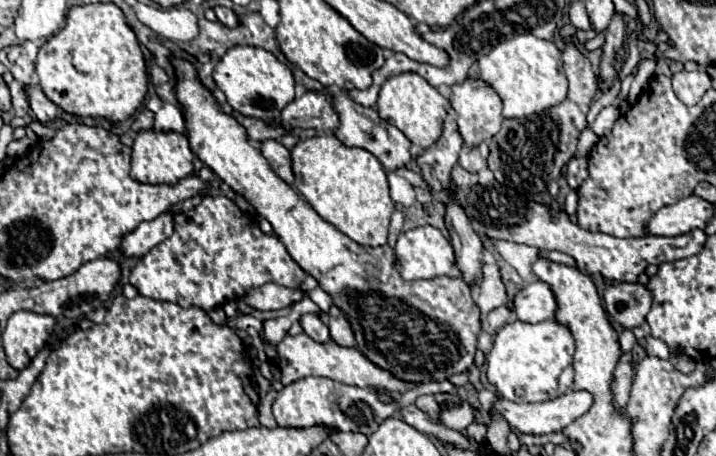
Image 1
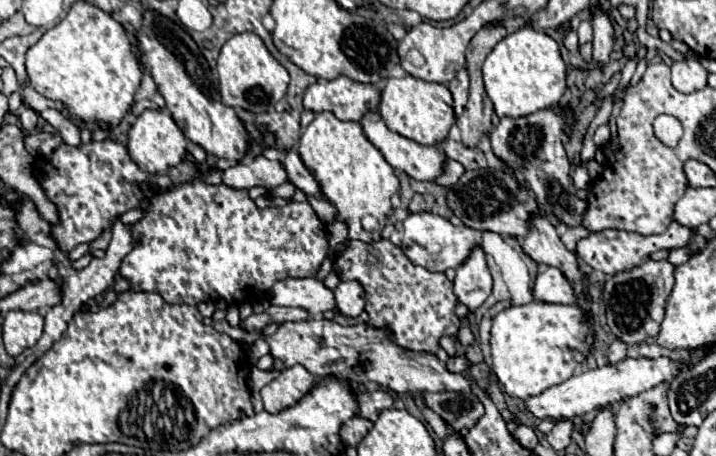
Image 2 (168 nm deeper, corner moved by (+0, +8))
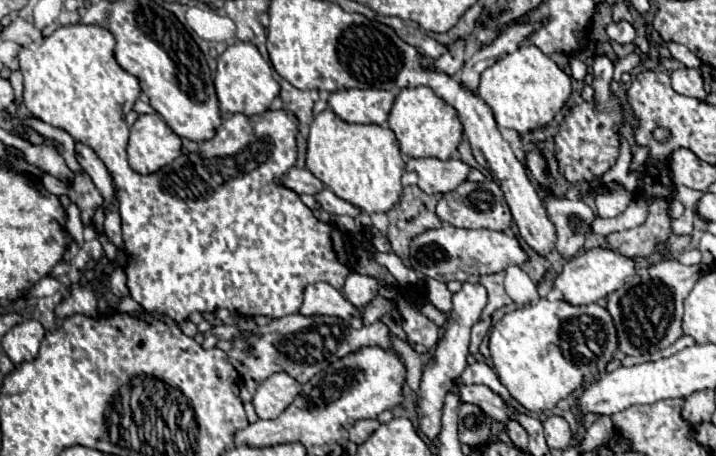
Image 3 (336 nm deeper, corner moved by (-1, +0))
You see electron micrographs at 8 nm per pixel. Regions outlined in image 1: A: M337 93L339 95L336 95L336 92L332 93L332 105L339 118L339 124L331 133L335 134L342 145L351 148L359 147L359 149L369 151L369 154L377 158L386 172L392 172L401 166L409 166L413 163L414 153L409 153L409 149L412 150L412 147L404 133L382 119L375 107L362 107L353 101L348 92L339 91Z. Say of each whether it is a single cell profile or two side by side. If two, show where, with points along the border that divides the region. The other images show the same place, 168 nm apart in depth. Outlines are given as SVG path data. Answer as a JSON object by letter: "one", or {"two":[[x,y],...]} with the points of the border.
{"A":"one"}

